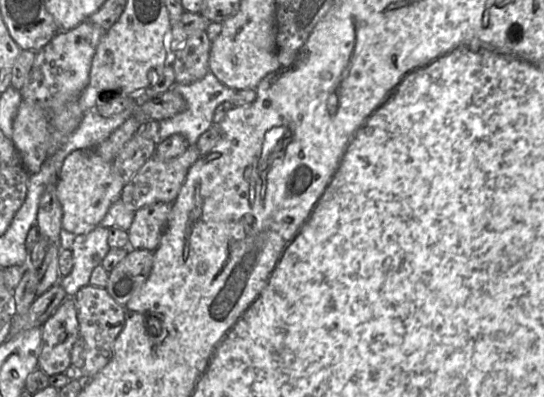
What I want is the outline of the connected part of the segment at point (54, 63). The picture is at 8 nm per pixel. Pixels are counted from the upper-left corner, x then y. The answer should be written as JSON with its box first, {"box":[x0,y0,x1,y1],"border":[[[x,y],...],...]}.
{"box":[20,21,107,158],"border":[[[85,21],[77,27],[59,31],[53,39],[36,52],[29,77],[20,90],[23,101],[40,107],[49,122],[46,153],[49,158],[67,141],[83,118],[67,117],[67,105],[76,101],[89,83],[92,59],[107,30]]]}

